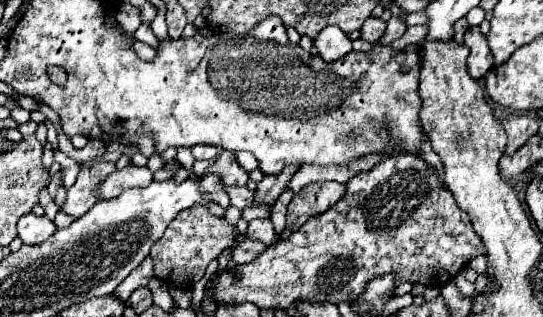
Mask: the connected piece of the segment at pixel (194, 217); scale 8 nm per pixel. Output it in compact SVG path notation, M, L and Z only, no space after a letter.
M194 205L180 211L178 217L166 227L162 239L156 241L150 251L154 261L154 277L174 287L192 287L202 279L208 263L236 243L234 233L232 223L228 223L224 217L212 215L204 205Z

